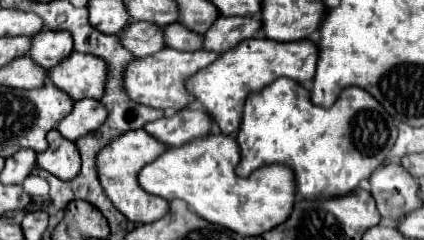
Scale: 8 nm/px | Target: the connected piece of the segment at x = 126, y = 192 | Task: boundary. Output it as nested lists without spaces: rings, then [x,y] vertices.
[[[143,129],[127,131],[113,139],[107,147],[103,147],[95,159],[97,159],[97,177],[101,181],[101,187],[107,195],[107,199],[133,223],[153,223],[153,219],[161,219],[169,211],[169,201],[163,201],[161,197],[155,197],[147,191],[143,191],[137,183],[137,173],[143,165],[151,163],[161,155],[165,145],[161,145],[157,139],[147,135]]]

